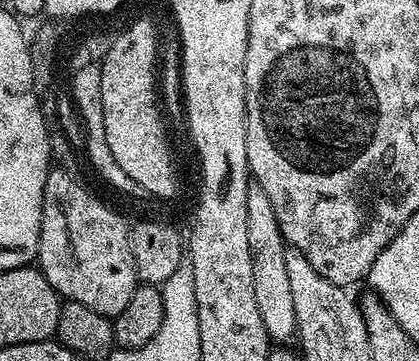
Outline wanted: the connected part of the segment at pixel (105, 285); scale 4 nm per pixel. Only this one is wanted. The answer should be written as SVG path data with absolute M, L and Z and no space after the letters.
M50 167L47 182L43 186L41 233L36 263L58 296L79 302L87 306L87 310L95 310L95 314L116 318L130 302L139 285L129 245L129 229L130 225L125 224L124 218L115 209L96 200L79 181L72 180L63 169Z

